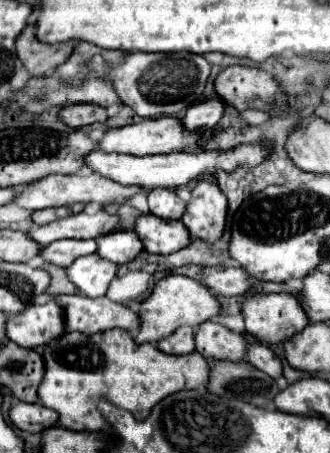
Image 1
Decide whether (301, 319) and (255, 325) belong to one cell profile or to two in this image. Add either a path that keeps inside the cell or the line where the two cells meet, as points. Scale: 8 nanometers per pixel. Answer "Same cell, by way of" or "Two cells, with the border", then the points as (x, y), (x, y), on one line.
Same cell, by way of (277, 321)

